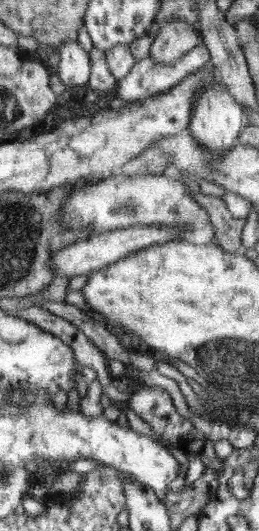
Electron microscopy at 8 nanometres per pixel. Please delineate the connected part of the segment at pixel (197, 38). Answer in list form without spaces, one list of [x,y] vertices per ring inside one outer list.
[[[174,19],[163,25],[150,47],[156,64],[174,64],[204,40],[201,30]]]

